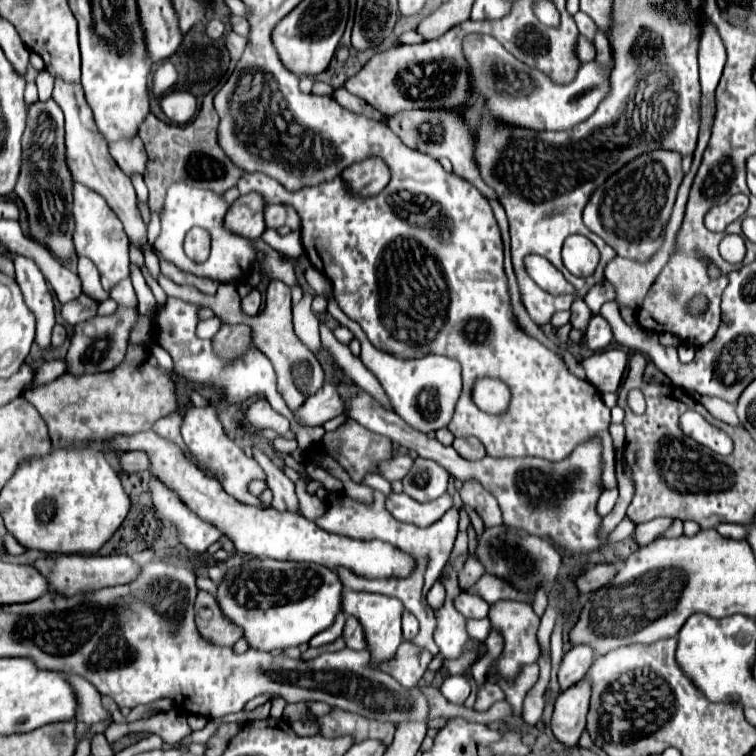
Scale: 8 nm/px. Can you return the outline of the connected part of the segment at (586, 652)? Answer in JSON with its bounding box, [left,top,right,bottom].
[557,645,595,691]

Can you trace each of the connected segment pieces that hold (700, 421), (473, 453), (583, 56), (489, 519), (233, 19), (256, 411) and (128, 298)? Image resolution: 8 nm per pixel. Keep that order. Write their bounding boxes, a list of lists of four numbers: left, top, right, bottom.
[[679,411,733,455],[453,437,486,461],[577,37,595,63],[459,479,503,527],[229,15,249,37],[243,397,289,435],[109,277,137,307]]

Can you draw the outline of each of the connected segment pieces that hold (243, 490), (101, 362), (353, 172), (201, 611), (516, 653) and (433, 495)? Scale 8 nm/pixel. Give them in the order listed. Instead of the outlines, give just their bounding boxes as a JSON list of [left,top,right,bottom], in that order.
[[181,407,265,507],[65,309,139,375],[341,157,391,197],[195,591,243,647],[489,601,539,679],[403,457,449,501]]

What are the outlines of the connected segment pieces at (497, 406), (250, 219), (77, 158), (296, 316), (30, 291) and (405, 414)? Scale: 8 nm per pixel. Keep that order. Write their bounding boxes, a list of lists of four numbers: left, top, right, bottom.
[[473,379,509,413],[225,193,265,239],[53,81,147,251],[293,291,321,355],[15,257,55,351],[351,321,461,433]]

